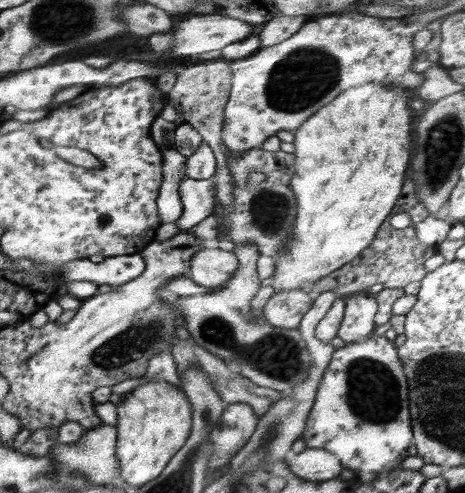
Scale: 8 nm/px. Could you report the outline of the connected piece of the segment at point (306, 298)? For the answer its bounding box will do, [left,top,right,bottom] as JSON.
[263,289,313,329]

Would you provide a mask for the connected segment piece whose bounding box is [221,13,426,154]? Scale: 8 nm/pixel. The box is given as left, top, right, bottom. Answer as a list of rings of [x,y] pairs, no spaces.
[[[363,13],[334,14],[308,20],[290,39],[280,44],[260,48],[250,56],[234,59],[230,62],[231,93],[223,114],[222,144],[229,154],[242,154],[251,148],[261,147],[267,138],[278,131],[295,131],[314,112],[334,100],[334,96],[364,83],[408,89],[420,87],[426,77],[412,71],[410,65],[416,60],[412,37],[422,29],[420,24],[402,18],[378,18]]]

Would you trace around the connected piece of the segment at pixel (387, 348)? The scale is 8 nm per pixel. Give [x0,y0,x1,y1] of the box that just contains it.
[301,331,412,472]

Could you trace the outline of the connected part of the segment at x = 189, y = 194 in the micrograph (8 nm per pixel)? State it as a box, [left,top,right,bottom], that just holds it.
[175,176,216,232]

